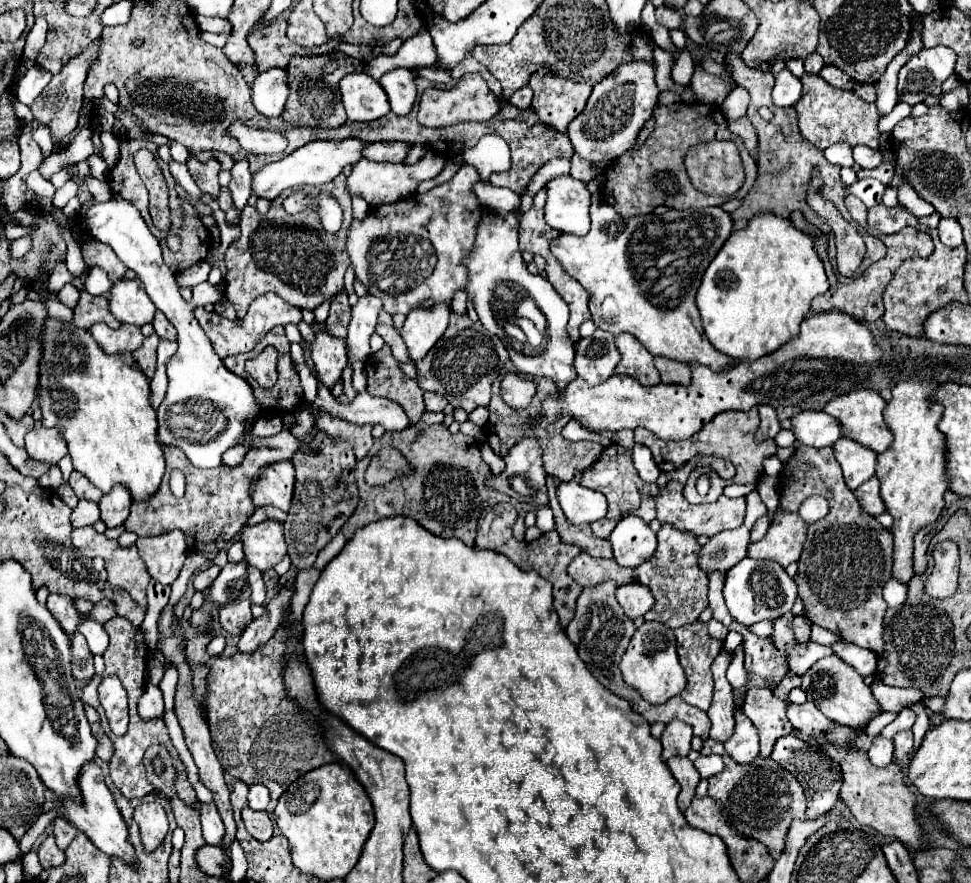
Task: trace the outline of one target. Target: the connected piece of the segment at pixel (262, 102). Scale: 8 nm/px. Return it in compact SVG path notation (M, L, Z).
M284 69L260 73L252 85L254 107L266 117L280 117L288 99L288 81Z

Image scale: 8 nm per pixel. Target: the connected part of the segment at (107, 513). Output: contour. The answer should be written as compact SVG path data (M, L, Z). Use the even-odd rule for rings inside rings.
M116 485L110 493L106 493L100 499L100 511L102 511L102 521L108 527L118 527L126 521L128 513L130 513L130 505L132 505L132 497L130 491L124 485Z

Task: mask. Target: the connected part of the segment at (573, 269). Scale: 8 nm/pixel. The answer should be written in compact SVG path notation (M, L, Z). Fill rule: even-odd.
M592 195L590 205L592 227L586 235L558 235L552 241L550 251L560 261L562 269L576 279L590 295L588 307L592 313L592 321L596 327L606 329L614 335L630 333L652 353L668 359L676 359L682 363L698 361L708 365L714 371L724 371L732 367L732 359L722 355L718 349L710 345L704 333L700 311L696 307L696 289L702 281L702 275L710 261L716 257L728 235L732 233L732 219L722 207L706 207L706 209L686 209L676 211L668 209L664 215L636 215L636 217L620 217L612 205L600 201L600 195Z

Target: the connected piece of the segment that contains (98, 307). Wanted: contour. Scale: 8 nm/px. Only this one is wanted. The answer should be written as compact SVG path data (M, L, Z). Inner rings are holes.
M82 291L80 301L74 307L74 325L90 329L96 323L106 323L112 329L118 329L122 325L108 311L108 299L106 297L94 297L94 295Z

